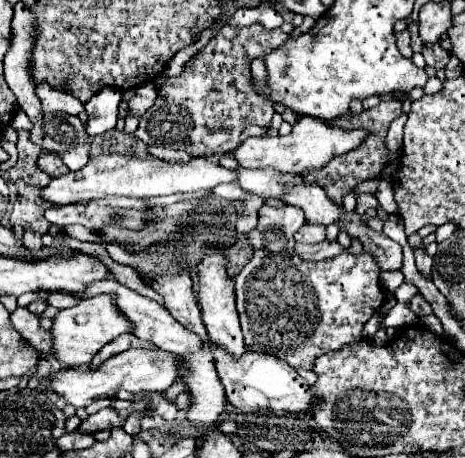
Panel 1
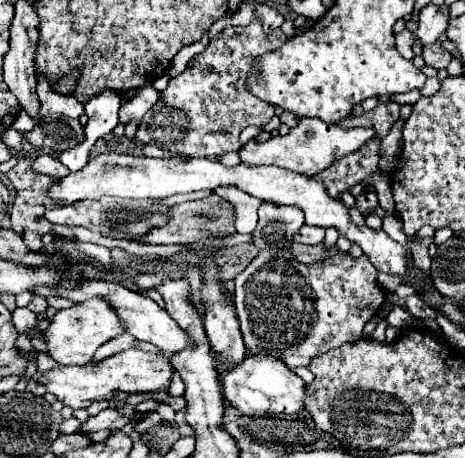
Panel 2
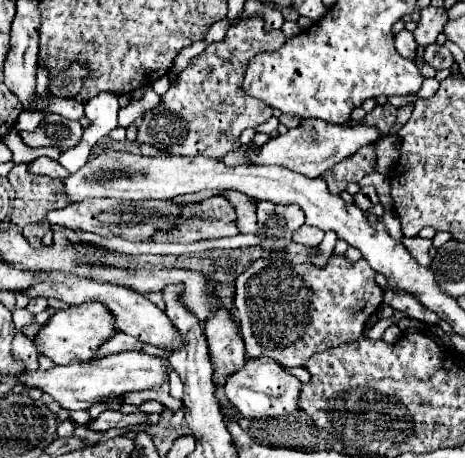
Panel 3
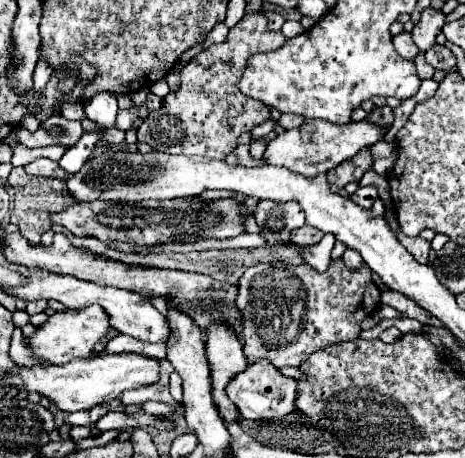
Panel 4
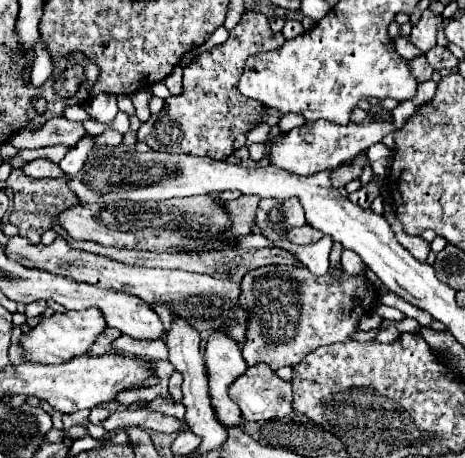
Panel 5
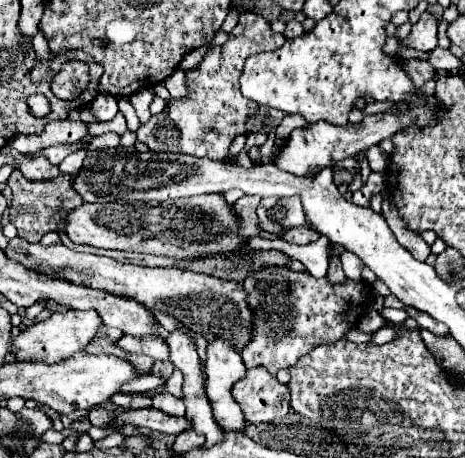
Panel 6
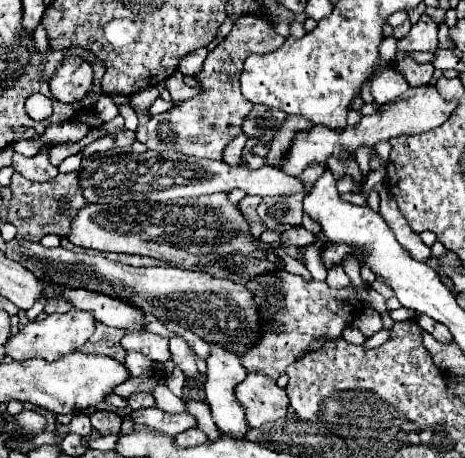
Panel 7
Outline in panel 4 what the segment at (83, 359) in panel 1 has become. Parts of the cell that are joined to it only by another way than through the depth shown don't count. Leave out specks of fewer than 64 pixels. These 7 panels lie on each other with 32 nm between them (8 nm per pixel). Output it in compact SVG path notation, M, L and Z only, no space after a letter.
M88 306L82 310L64 310L48 316L48 320L36 328L32 336L26 338L26 344L32 348L32 356L38 362L50 362L50 364L66 364L72 358L88 358L94 356L94 344L108 332L108 316L104 316L100 306Z

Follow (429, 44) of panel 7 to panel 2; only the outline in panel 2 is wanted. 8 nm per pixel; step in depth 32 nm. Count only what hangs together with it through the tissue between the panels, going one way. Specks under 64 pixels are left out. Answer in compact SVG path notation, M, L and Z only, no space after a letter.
M428 4L420 10L420 22L416 30L416 40L426 46L434 44L438 36L448 28L448 8L446 6L434 6Z

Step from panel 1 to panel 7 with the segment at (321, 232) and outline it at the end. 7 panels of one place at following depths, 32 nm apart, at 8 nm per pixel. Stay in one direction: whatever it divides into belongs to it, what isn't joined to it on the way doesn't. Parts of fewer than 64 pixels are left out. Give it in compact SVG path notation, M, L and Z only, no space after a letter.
M302 226L288 228L280 234L280 244L286 244L286 246L308 246L312 242L316 242L316 236Z

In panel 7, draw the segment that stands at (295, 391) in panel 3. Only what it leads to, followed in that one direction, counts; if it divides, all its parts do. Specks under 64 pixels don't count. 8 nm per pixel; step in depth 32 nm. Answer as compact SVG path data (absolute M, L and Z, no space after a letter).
M258 372L248 374L246 380L236 386L236 398L246 410L250 428L260 428L286 416L290 404L286 390L276 386L276 382L268 380L266 376L260 376Z

